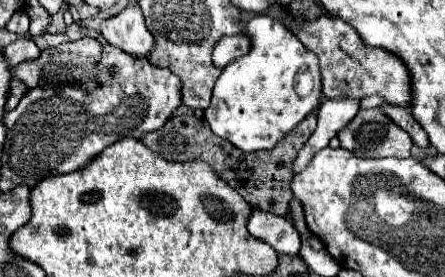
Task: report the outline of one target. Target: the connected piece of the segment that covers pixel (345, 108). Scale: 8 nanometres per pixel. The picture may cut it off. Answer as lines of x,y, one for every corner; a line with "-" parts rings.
339,96
339,98
325,100
319,110
317,128
311,134
311,138
307,140
307,144
299,150
299,154
293,162
293,172
303,170
311,162
311,156
315,156
315,152
325,148
329,144
329,140
333,136
337,136
339,130
345,128
347,122
351,122
351,118
355,118
357,112
359,112
359,100
355,100
355,98

